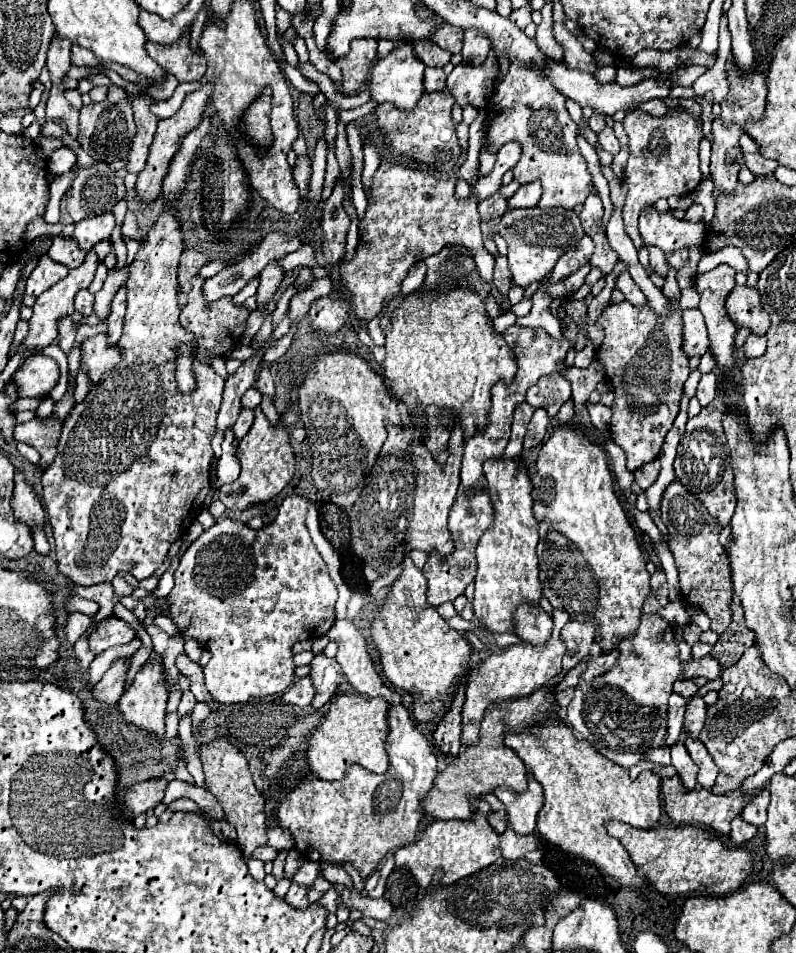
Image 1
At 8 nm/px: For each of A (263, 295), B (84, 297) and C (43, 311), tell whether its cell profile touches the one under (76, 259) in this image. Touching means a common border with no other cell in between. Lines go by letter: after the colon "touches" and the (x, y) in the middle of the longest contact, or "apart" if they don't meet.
A: apart
B: apart
C: touches (80, 264)

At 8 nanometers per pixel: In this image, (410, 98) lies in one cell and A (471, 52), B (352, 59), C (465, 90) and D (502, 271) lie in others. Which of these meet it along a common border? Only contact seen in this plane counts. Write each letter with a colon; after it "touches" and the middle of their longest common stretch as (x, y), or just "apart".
A: apart
B: touches (370, 71)
C: apart
D: apart

